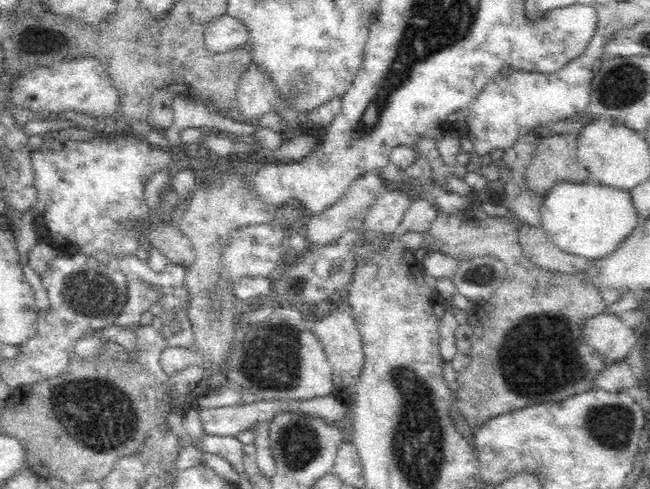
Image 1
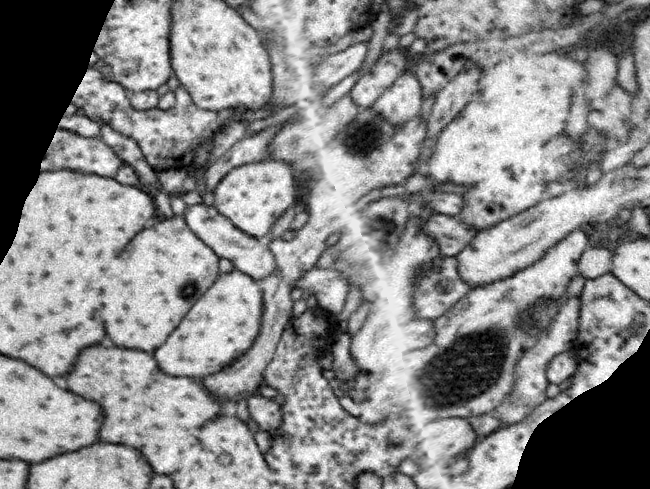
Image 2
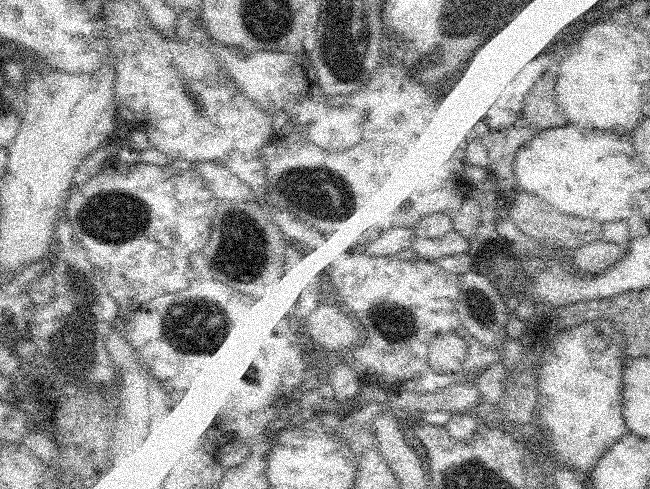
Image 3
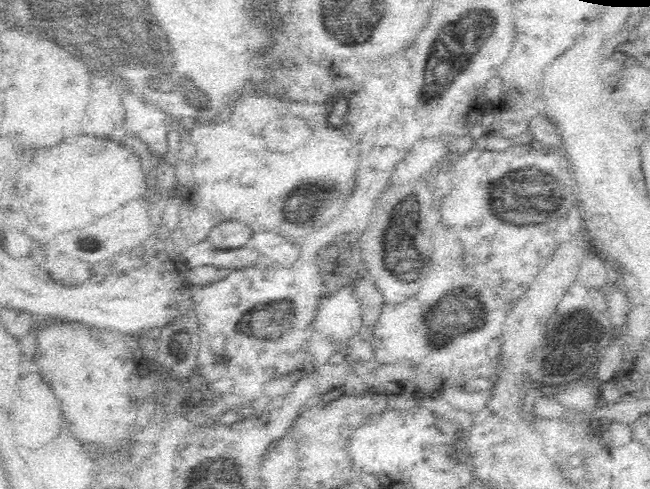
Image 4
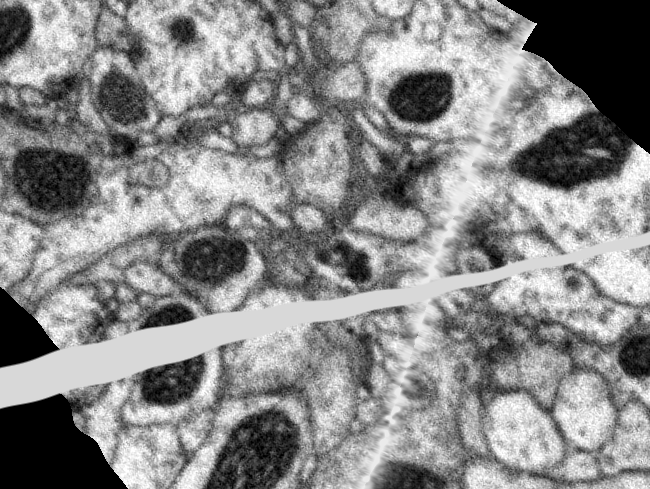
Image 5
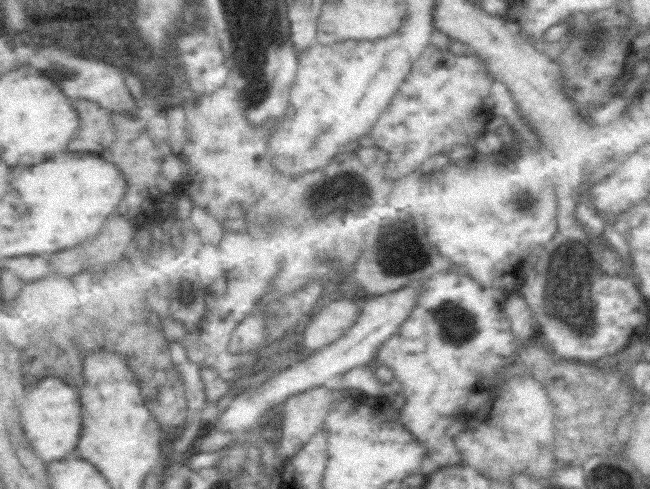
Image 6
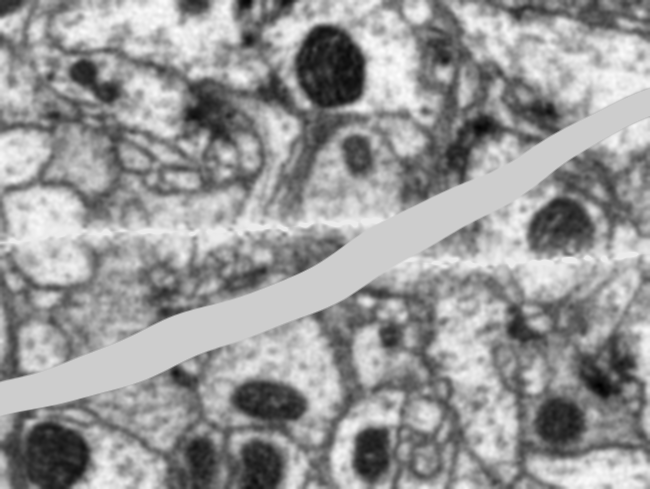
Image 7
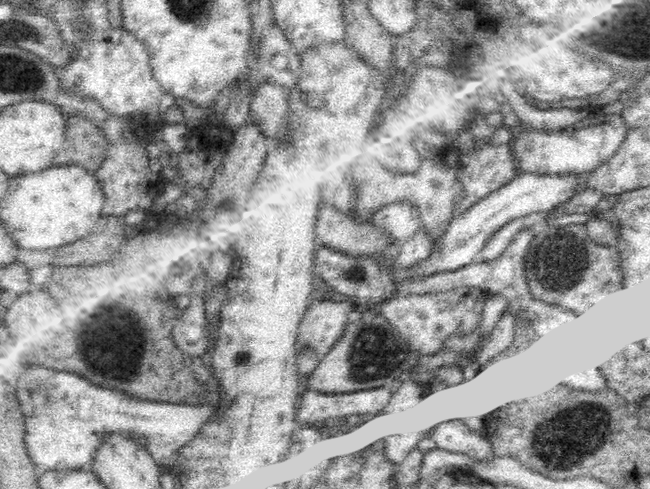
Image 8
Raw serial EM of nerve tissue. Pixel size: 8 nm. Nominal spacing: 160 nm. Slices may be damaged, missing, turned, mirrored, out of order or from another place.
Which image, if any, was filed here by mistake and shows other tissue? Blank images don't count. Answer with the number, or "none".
2

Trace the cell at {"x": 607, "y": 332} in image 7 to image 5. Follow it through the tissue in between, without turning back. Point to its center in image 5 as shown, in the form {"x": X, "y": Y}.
{"x": 116, "y": 91}

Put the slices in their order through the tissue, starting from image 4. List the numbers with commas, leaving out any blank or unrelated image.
4, 3, 6, 8, 1, 5, 7

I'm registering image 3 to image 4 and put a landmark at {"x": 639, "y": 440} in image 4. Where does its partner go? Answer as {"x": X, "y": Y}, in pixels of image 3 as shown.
{"x": 22, "y": 463}

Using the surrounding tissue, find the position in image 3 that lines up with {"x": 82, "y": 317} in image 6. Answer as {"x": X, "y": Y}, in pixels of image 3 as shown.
{"x": 590, "y": 302}

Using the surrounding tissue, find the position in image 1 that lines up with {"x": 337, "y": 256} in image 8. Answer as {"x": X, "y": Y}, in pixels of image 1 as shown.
{"x": 314, "y": 269}

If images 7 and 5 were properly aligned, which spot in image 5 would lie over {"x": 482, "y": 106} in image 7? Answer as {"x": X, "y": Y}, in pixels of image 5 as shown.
{"x": 285, "y": 16}

